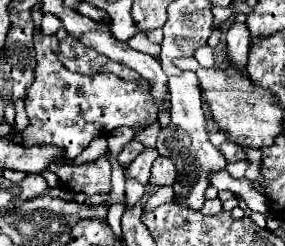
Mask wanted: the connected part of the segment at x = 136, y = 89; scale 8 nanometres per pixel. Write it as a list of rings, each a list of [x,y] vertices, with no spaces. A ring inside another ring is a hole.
[[[35,36],[35,82],[31,84],[25,110],[29,126],[21,132],[21,146],[57,146],[65,158],[79,156],[95,136],[105,136],[119,126],[145,126],[157,120],[157,108],[147,92],[147,82],[125,82],[115,74],[77,74],[69,72],[59,60],[57,36]]]

